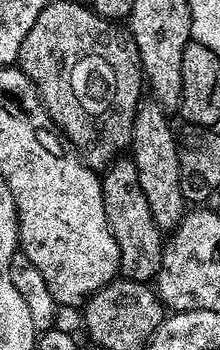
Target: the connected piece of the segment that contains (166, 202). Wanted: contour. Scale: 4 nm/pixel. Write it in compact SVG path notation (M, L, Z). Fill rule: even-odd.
M141 104L136 111L130 146L130 159L136 164L138 183L142 183L142 195L146 195L150 211L154 215L154 223L162 231L175 229L186 212L182 183L178 175L180 147L177 134L172 134L172 125L167 116L169 117L169 114L163 105Z

